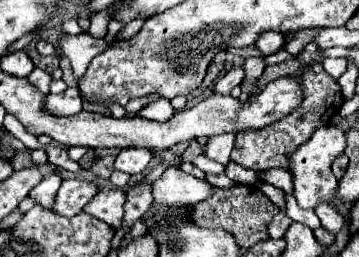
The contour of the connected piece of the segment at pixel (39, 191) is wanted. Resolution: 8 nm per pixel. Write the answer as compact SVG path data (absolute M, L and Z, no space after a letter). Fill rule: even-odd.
M48 175L44 181L38 183L38 187L32 189L32 193L28 197L34 203L42 205L44 209L54 211L54 199L56 199L56 193L60 189L60 183L62 183L62 179L58 175Z

